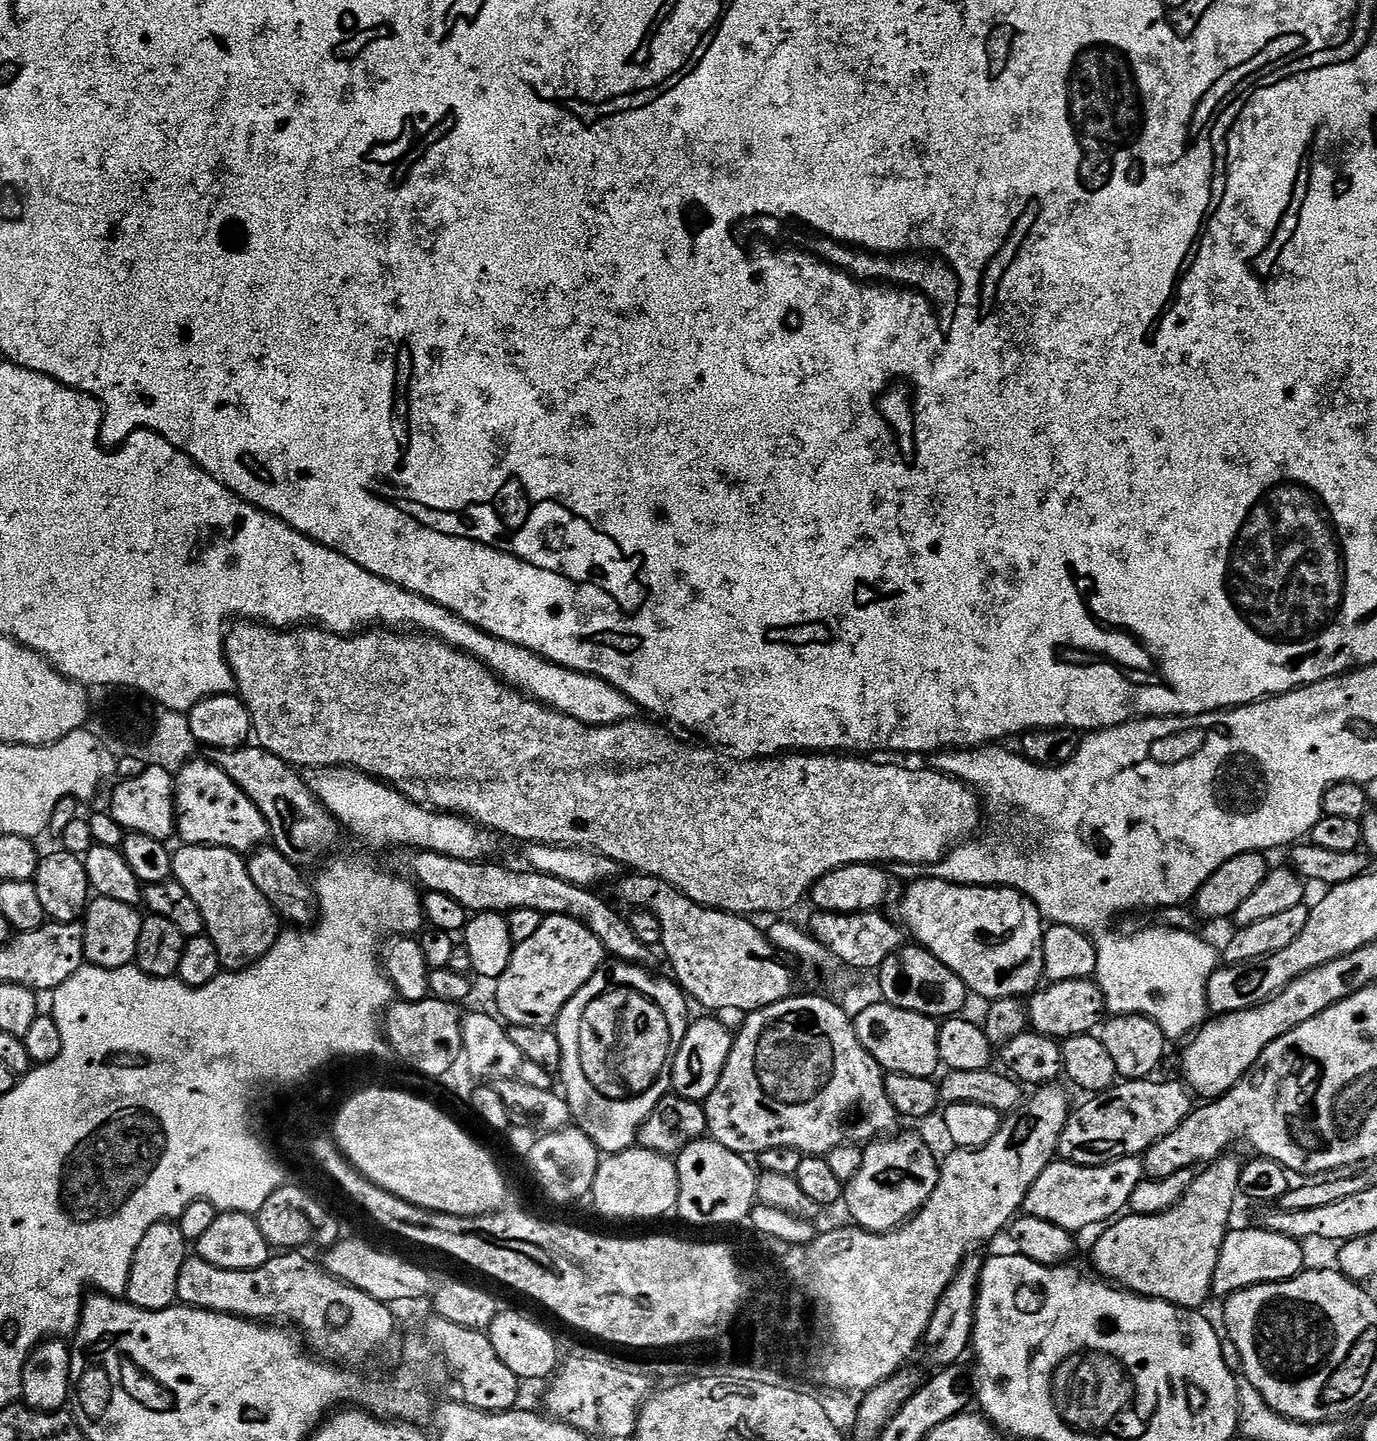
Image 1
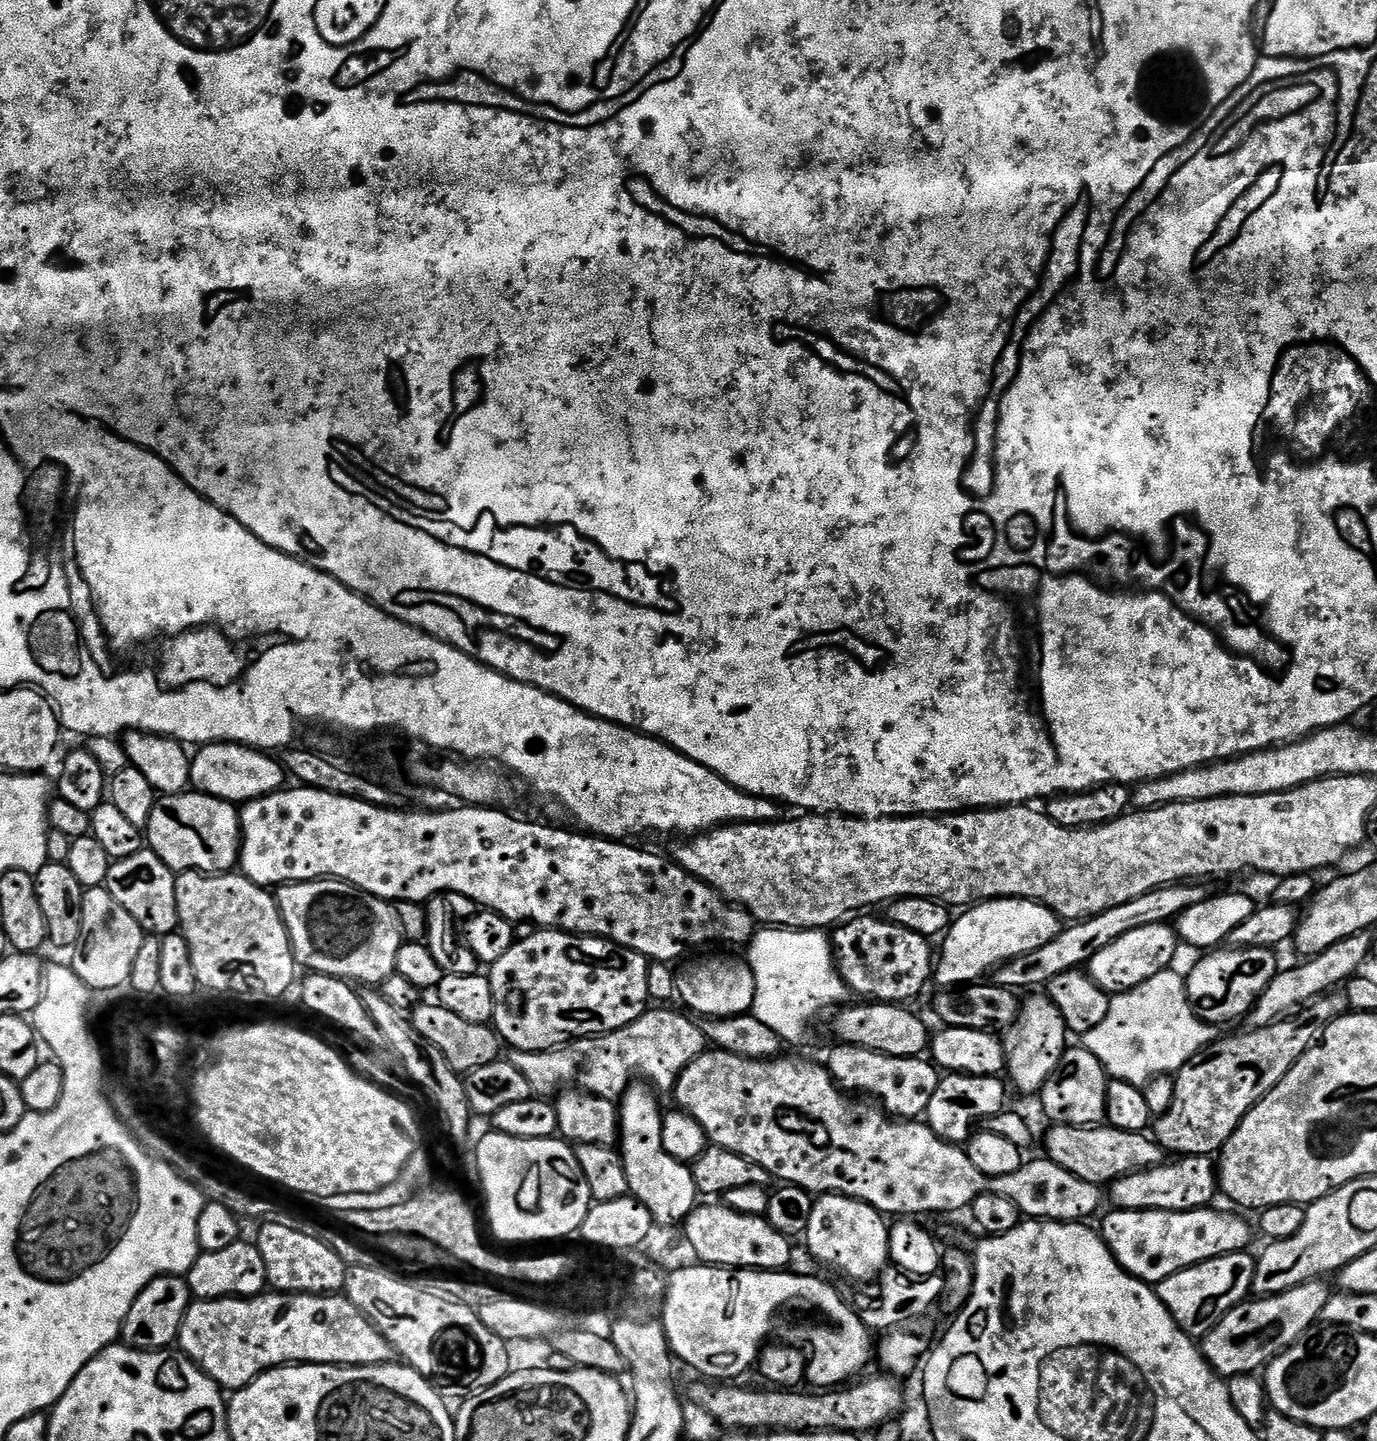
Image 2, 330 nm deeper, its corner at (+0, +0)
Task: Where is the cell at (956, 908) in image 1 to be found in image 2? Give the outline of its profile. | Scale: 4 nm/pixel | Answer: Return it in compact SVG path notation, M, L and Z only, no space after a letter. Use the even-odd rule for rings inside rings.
M1032 994L1020 1006L1020 1013L1016 1021L1003 1033L1004 1063L1006 1076L1011 1087L1020 1092L1039 1093L1044 1083L1054 1074L1058 1062L1064 1057L1069 1047L1070 1033L1058 1006L1047 994Z

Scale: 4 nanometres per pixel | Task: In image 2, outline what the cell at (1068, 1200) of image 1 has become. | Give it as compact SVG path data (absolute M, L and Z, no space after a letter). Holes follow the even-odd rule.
M1182 1156L1171 1162L1159 1164L1156 1168L1147 1168L1141 1172L1131 1172L1122 1178L1113 1180L1110 1185L1110 1204L1113 1209L1149 1212L1166 1210L1167 1212L1185 1212L1207 1208L1218 1196L1218 1164L1212 1156Z

